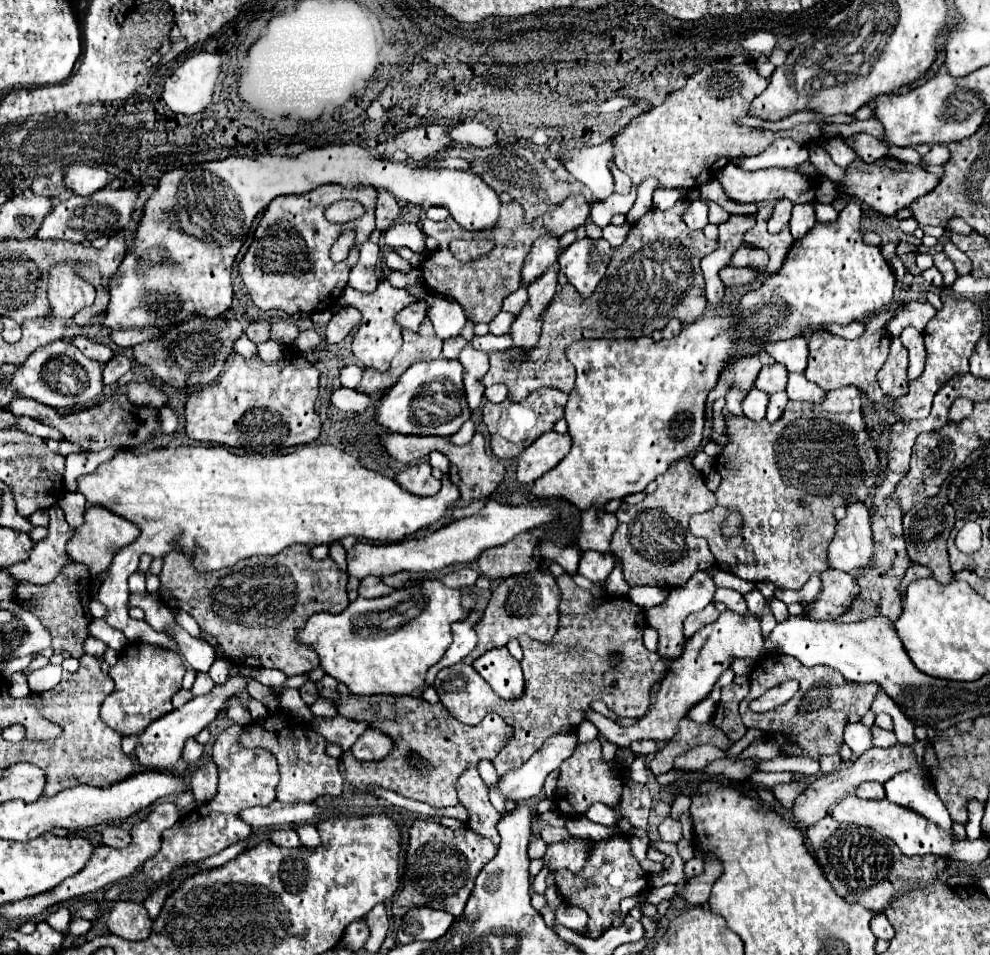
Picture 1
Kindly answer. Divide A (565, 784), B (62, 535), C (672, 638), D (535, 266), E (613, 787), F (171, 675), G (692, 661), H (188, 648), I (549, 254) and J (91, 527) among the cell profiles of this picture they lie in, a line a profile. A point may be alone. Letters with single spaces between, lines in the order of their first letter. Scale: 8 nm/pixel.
A E
B
C
D I
F
G
H
J

